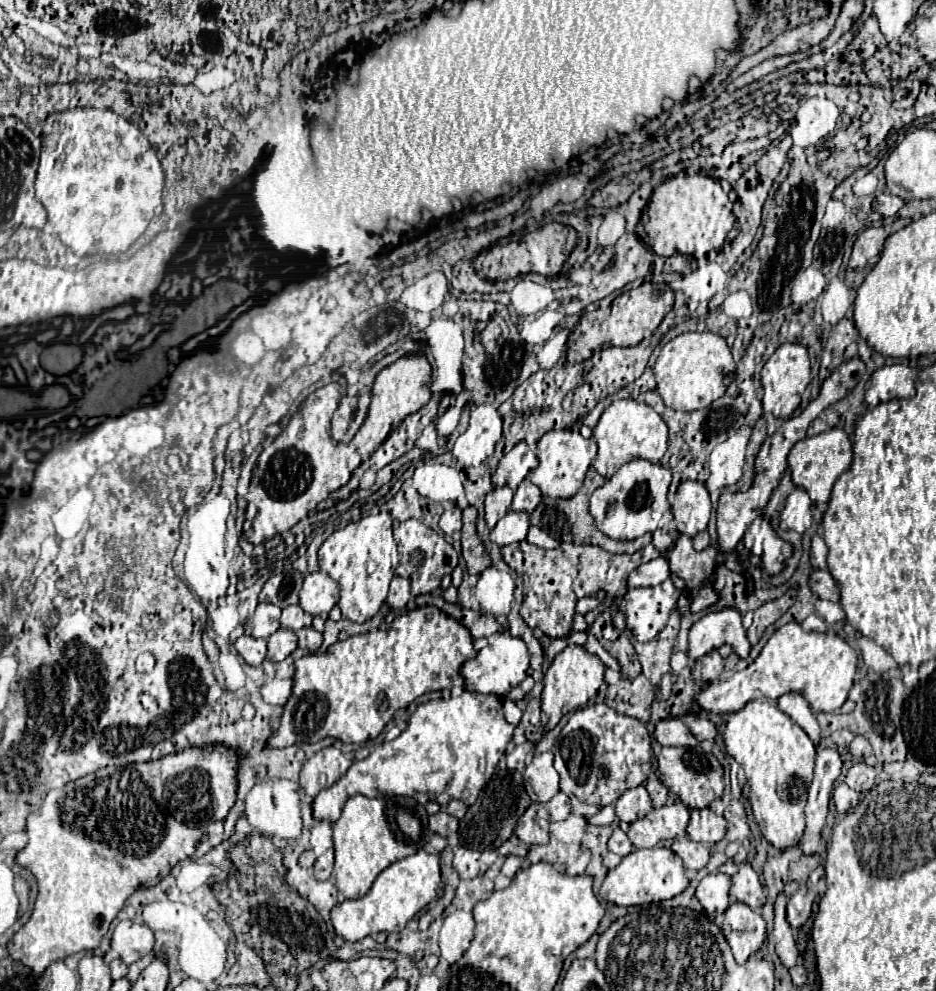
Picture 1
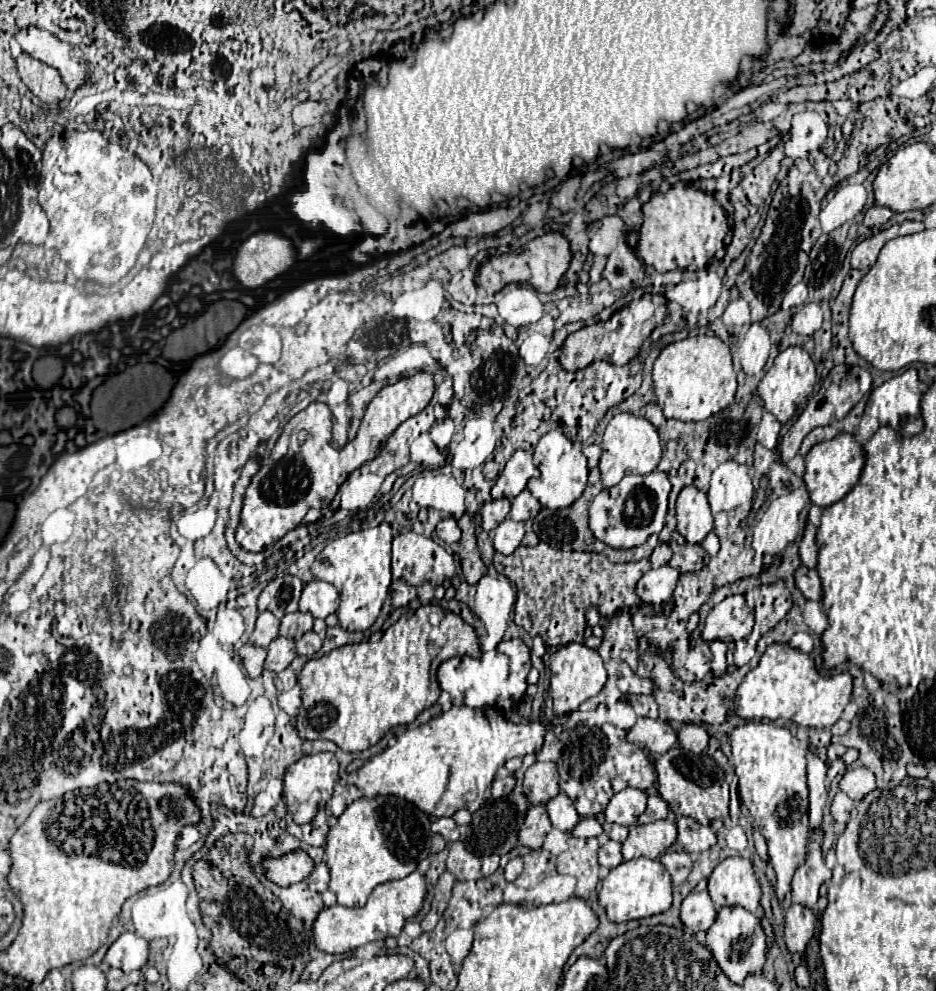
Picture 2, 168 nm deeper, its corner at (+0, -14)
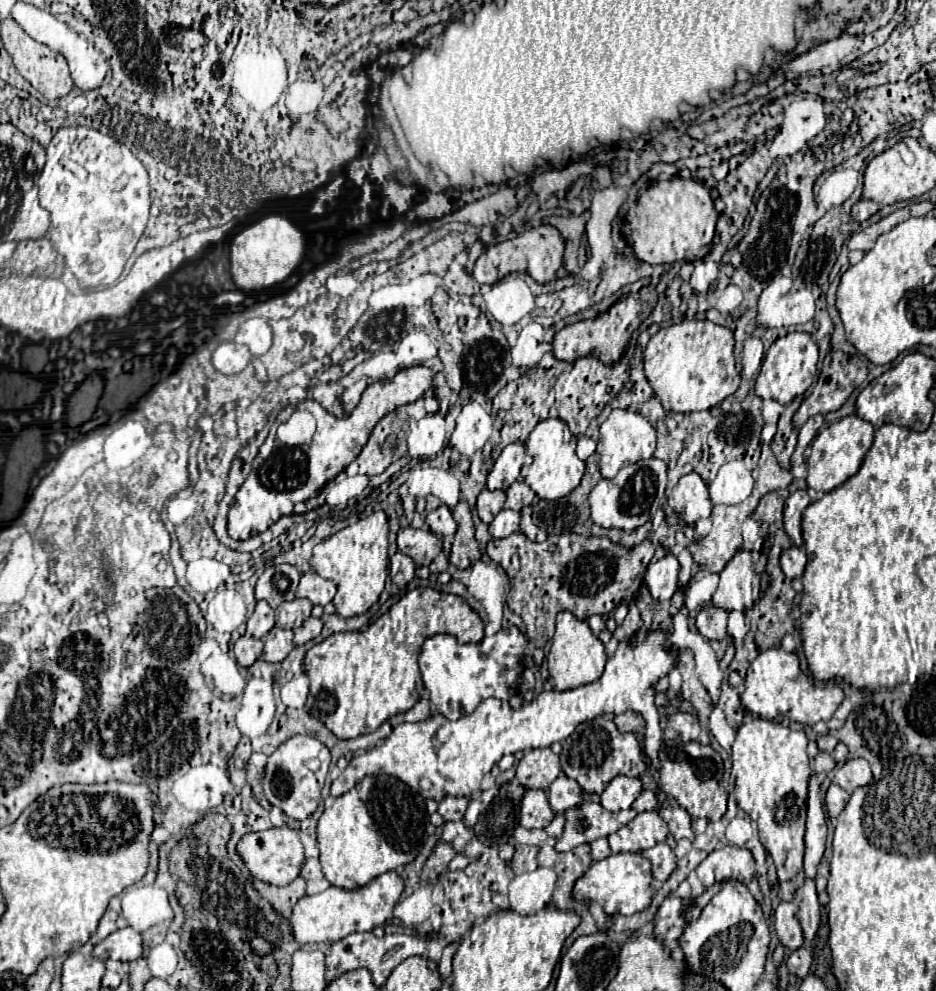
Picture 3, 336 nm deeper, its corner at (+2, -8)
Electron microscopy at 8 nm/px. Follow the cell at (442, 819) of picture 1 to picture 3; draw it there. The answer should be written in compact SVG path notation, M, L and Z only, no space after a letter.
M445 796L439 802L439 814L443 820L463 820L463 814L467 810L469 800L467 798L455 798L455 796Z

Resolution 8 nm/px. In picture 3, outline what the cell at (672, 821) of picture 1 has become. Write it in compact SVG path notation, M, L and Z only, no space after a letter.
M651 810L651 812L641 812L637 814L627 826L619 828L617 832L609 834L609 846L611 852L641 852L645 848L651 848L659 842L665 842L665 836L669 834L665 822L661 816Z

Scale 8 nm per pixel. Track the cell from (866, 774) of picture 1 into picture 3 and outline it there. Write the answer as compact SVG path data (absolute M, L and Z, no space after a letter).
M853 758L853 760L847 760L847 762L835 772L833 782L835 782L837 786L841 786L843 790L853 792L855 788L869 784L871 778L873 778L873 774L871 774L869 762L865 762L865 758Z

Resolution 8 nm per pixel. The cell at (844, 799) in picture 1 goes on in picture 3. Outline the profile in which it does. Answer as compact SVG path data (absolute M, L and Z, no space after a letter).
M831 784L829 790L827 790L827 796L825 796L825 806L827 806L829 816L837 818L841 814L841 810L845 808L847 802L849 802L849 792L843 790L837 784Z

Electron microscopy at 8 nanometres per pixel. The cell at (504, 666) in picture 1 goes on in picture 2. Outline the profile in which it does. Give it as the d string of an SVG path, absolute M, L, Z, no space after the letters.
M509 640L501 642L495 650L483 652L481 658L469 656L455 656L443 662L437 670L441 690L449 692L455 706L469 706L469 708L483 708L483 706L497 706L503 710L511 710L519 706L527 690L527 674L531 670L529 648L523 640Z

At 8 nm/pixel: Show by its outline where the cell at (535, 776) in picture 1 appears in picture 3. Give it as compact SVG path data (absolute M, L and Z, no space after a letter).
M551 748L527 750L517 764L517 780L525 788L547 790L549 784L559 776L559 772L561 772L561 762Z

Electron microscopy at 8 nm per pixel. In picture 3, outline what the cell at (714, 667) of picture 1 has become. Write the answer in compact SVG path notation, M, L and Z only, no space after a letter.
M707 604L697 614L697 630L709 640L723 640L727 636L727 610Z

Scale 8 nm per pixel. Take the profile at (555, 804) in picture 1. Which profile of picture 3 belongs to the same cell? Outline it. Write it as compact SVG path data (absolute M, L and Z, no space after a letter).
M565 774L557 776L557 780L549 786L547 790L547 796L549 796L549 804L551 808L561 814L565 812L567 808L573 808L581 802L583 798L583 790L579 788L579 784L573 780L573 778L567 778Z

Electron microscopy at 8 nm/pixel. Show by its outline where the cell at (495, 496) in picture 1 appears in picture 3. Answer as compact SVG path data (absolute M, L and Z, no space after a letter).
M483 490L479 496L477 496L477 512L479 512L479 518L489 524L501 510L503 510L503 502L505 502L505 492L503 490Z

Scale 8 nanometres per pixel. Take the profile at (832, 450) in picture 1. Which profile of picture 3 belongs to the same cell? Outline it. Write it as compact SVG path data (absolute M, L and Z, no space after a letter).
M857 414L845 416L837 422L833 422L831 426L827 426L825 430L821 430L817 434L817 438L813 440L811 454L807 458L807 464L809 464L807 486L815 488L815 490L829 492L829 490L837 488L839 484L843 484L847 478L851 478L859 470L859 466L863 462L863 456L871 448L873 434L875 434L873 424L861 420Z

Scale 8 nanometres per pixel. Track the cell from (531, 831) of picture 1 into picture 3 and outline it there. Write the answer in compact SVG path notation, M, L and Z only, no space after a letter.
M525 790L521 800L521 814L519 824L525 828L545 828L553 820L555 812L547 802L545 790Z

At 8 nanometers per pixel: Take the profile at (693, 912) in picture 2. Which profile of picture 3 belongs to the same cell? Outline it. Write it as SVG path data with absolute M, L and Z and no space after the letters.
M669 896L663 900L663 904L655 912L655 930L653 936L659 942L675 942L681 936L681 930L685 928L685 918L683 918L683 904L685 900Z

